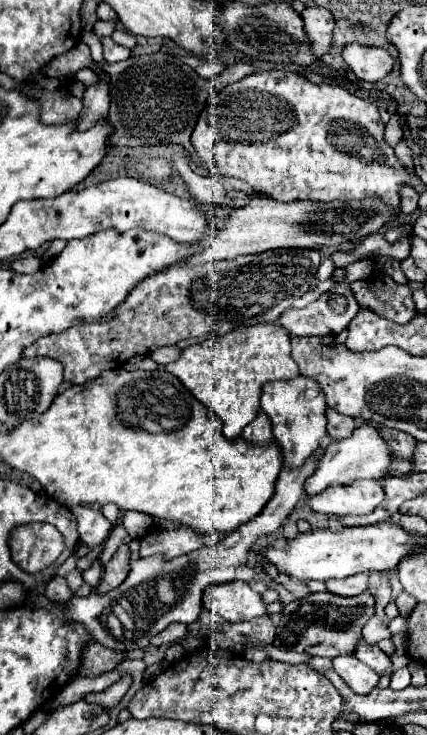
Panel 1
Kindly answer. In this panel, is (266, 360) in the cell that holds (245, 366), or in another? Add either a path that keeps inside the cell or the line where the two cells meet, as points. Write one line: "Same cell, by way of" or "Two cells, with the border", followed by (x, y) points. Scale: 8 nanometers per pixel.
Same cell, by way of (256, 362)

